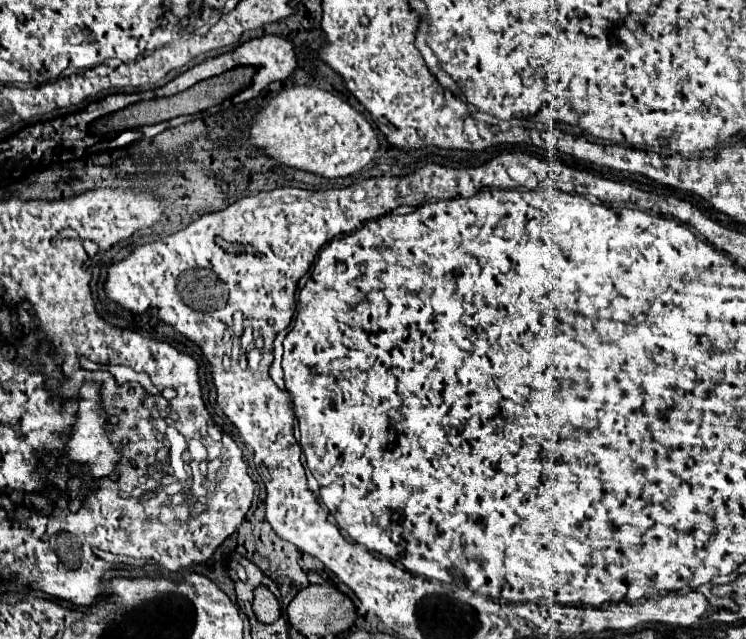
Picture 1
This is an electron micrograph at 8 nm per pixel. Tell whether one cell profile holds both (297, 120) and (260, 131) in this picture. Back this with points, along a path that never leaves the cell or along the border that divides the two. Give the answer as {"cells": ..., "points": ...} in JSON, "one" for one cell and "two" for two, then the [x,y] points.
{"cells":"one","points":[[279,130]]}

